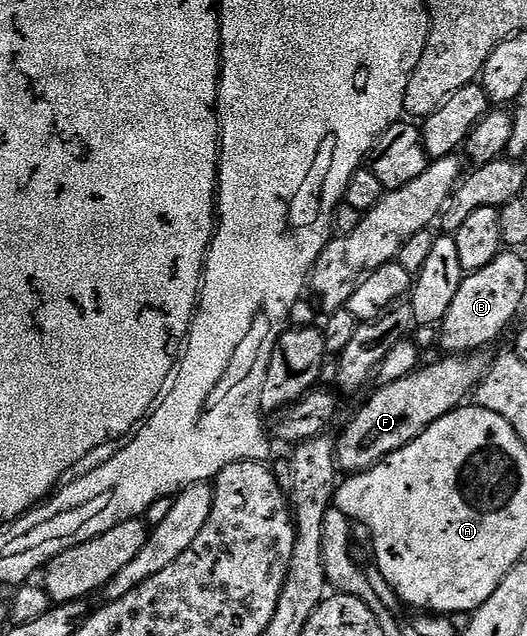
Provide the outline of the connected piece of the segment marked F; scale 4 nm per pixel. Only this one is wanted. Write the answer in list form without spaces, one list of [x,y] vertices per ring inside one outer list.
[[[447,354],[436,364],[420,367],[411,375],[401,378],[398,382],[380,385],[377,392],[360,408],[342,434],[336,439],[336,460],[340,469],[347,474],[363,472],[373,467],[389,453],[396,452],[401,446],[407,445],[419,437],[433,422],[445,418],[445,414],[464,407],[463,400],[472,395],[482,382],[489,367],[489,360],[483,354]]]

